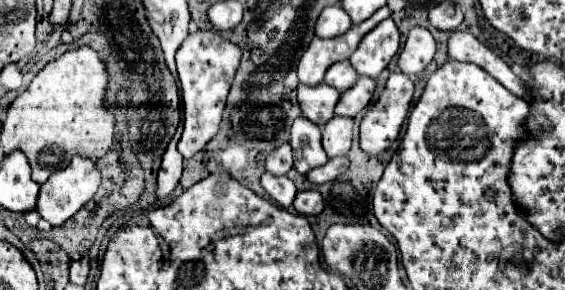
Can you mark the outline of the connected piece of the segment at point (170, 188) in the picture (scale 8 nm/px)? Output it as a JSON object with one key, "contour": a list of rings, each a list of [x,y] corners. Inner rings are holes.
{"contour":[[[178,128],[176,136],[170,140],[170,144],[162,156],[162,166],[160,166],[158,184],[156,184],[156,198],[158,200],[166,200],[174,192],[174,188],[180,182],[182,170],[184,170],[184,158],[176,150],[176,144],[180,140],[180,132],[182,132],[182,128]]]}

